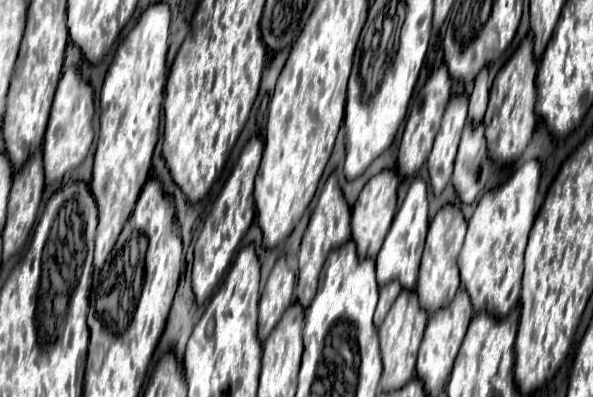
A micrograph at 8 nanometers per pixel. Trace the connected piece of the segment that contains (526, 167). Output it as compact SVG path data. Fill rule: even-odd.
M527 160L521 164L511 178L503 184L485 192L469 220L467 236L459 254L461 286L469 292L475 312L487 310L495 318L507 316L519 302L521 274L523 274L523 252L531 224L535 220L535 198L539 188L541 166L539 162Z

